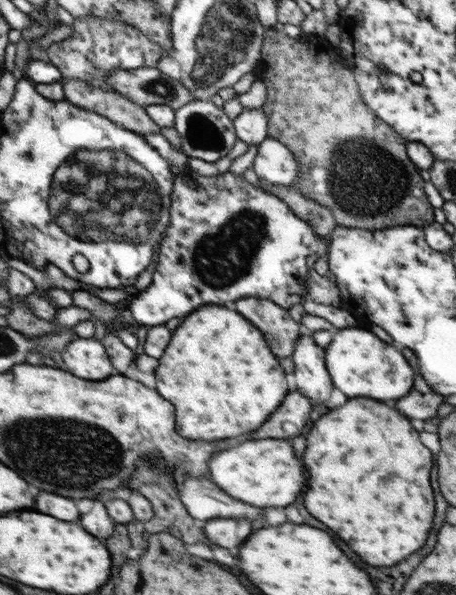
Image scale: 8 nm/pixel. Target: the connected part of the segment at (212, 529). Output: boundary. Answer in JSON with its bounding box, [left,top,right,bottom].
[204,518,250,548]

